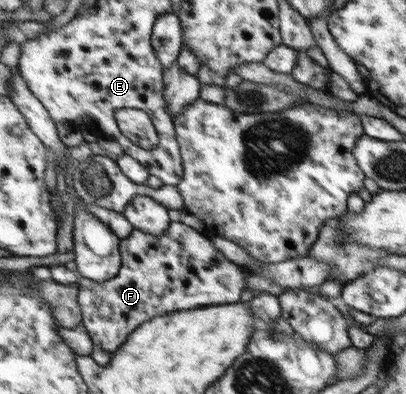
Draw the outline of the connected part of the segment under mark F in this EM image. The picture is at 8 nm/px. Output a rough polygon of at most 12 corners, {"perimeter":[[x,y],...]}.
{"perimeter":[[173,221],[134,229],[122,267],[82,278],[96,348],[146,321],[234,304],[253,275]]}

